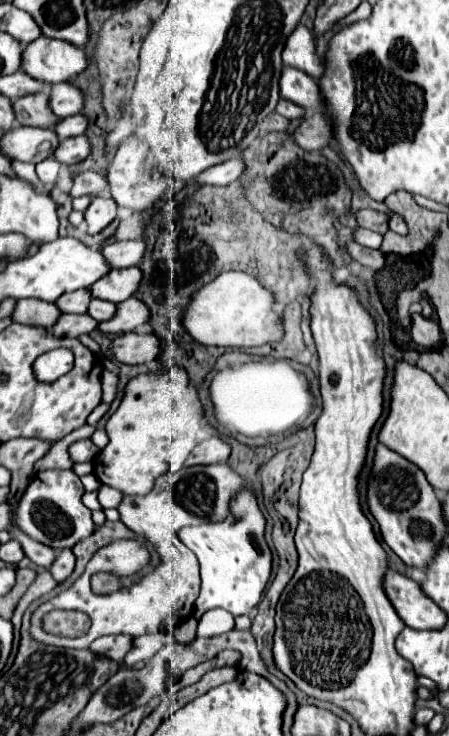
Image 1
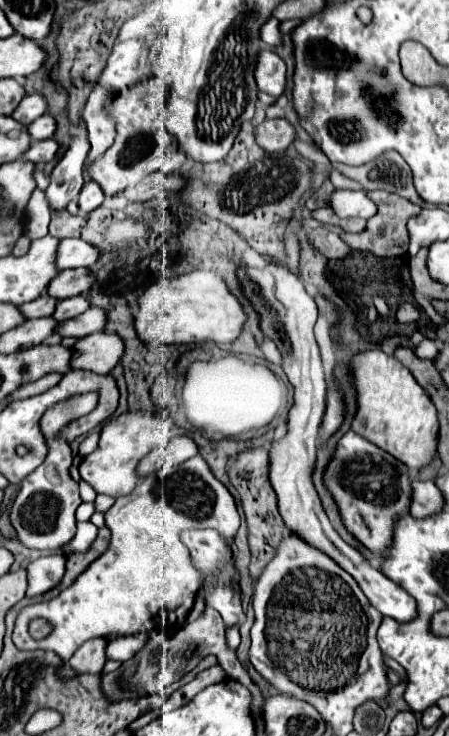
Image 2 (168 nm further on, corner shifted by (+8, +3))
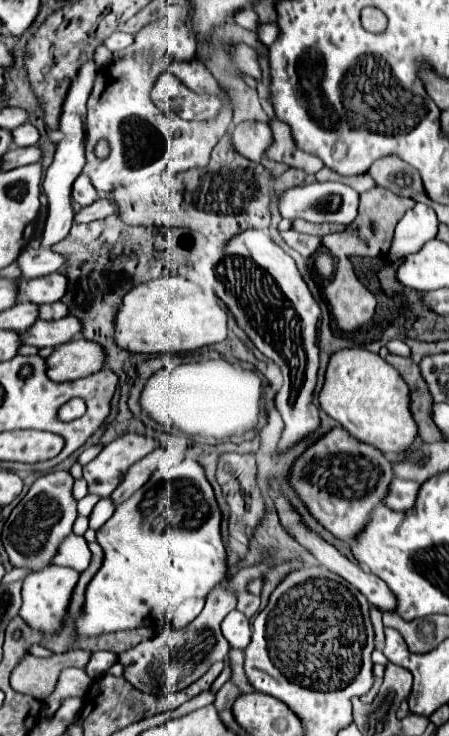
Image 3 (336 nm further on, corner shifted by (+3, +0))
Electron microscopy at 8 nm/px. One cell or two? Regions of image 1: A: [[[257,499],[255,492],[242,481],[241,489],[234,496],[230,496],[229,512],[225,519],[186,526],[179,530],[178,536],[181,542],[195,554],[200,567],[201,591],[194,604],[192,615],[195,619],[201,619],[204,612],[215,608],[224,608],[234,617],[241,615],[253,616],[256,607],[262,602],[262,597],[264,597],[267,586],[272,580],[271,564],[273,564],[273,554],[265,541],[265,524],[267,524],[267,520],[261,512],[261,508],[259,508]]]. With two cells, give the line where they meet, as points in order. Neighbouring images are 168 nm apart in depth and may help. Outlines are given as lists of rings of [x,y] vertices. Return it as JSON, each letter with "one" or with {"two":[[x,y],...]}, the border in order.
{"A":"one"}

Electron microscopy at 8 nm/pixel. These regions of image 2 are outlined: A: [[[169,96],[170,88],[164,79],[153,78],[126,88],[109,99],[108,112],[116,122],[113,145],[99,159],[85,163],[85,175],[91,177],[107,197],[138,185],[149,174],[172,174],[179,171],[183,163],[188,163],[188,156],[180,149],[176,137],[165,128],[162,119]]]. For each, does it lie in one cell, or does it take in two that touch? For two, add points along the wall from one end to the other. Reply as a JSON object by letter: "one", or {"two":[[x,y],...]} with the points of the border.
{"A":"one"}

